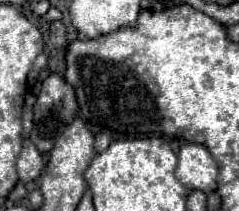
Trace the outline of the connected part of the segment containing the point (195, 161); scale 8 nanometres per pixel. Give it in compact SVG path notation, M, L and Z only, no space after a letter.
M184 143L178 151L176 177L188 189L200 189L204 193L210 193L216 189L218 165L204 145Z

